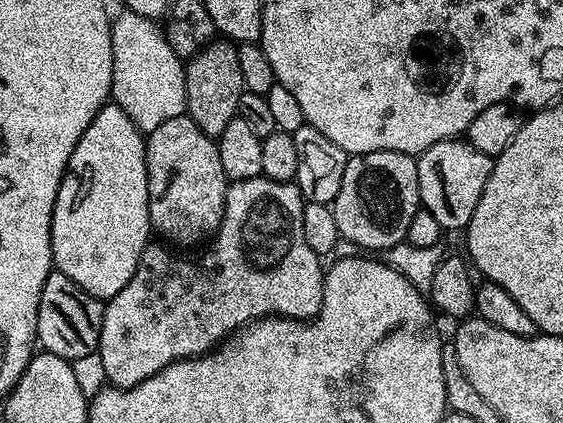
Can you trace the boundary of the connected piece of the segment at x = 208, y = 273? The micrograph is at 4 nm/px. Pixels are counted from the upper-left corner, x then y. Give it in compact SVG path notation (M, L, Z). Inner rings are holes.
M260 174L244 181L233 181L226 188L226 212L218 226L218 234L213 236L209 244L210 252L203 259L181 259L178 255L169 255L162 247L148 245L144 253L140 253L140 265L136 265L136 273L132 273L132 281L116 293L102 308L102 328L100 329L100 341L96 354L104 363L104 373L107 384L111 387L135 387L140 385L148 377L155 375L160 369L172 365L181 359L192 359L206 352L215 350L223 341L230 338L235 331L243 328L256 319L265 319L267 315L281 315L283 319L313 319L317 316L322 304L322 281L324 278L324 263L316 252L309 246L304 238L304 213L302 191L297 182L281 183L272 181Z

